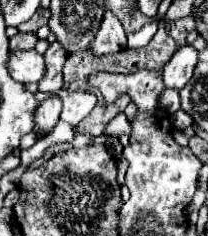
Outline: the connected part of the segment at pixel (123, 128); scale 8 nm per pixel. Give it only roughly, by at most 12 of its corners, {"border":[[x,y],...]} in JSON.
{"border":[[124,113],[108,123],[104,134],[130,135],[131,126]]}

